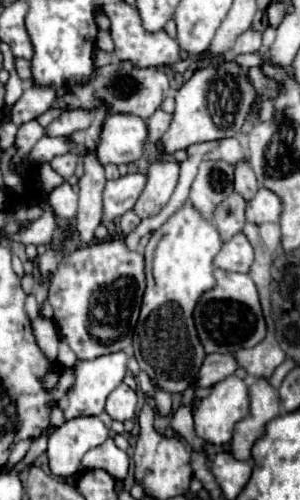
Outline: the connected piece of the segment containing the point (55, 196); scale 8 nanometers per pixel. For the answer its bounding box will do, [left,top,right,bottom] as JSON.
[49,181,77,219]

